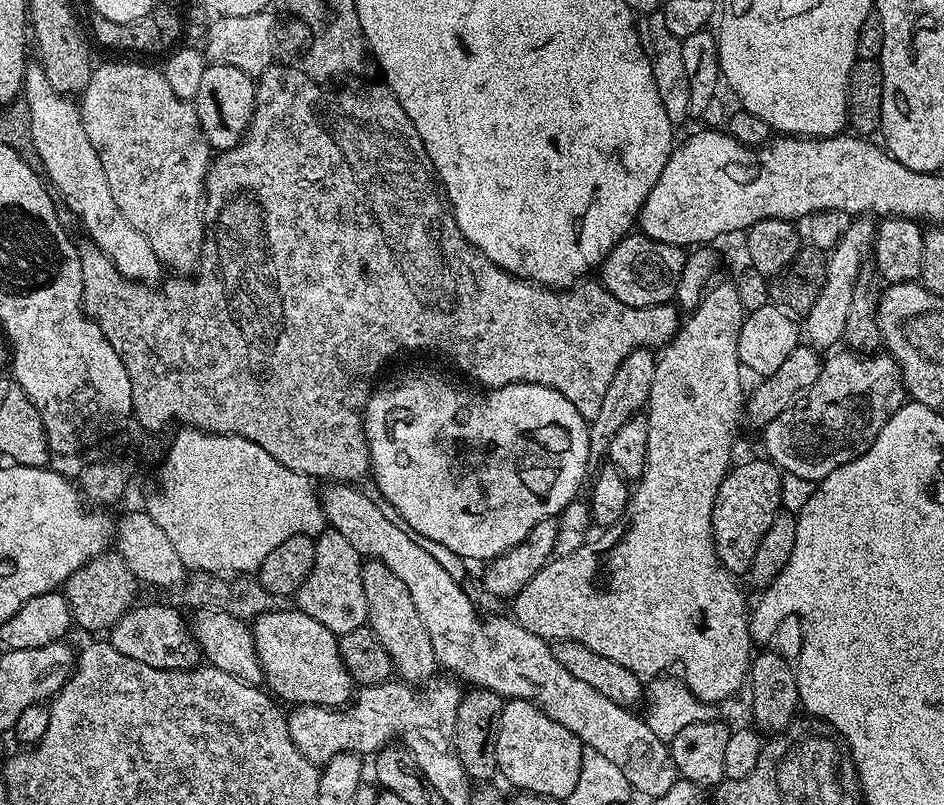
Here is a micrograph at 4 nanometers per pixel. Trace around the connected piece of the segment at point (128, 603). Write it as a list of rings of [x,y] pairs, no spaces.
[[[108,550],[103,556],[95,556],[74,574],[70,574],[66,585],[66,595],[72,607],[75,627],[96,632],[92,634],[107,633],[125,614],[132,611],[137,603],[136,587],[136,576],[115,551]]]

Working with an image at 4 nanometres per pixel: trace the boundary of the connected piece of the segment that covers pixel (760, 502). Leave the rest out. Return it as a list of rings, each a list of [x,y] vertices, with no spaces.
[[[767,458],[739,464],[724,477],[712,511],[712,537],[716,543],[716,553],[724,568],[733,574],[747,573],[751,569],[758,542],[762,542],[762,534],[770,530],[770,522],[774,522],[782,508],[781,469]]]

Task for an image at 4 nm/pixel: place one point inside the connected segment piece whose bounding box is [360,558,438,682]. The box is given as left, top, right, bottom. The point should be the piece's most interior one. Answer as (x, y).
(392, 616)

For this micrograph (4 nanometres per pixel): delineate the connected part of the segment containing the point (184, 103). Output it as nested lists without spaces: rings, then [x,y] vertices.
[[[148,64],[93,67],[88,85],[79,99],[80,121],[86,130],[86,138],[90,138],[90,146],[94,146],[98,158],[102,158],[102,170],[106,170],[110,194],[114,194],[114,202],[118,202],[118,210],[122,210],[127,224],[149,240],[149,253],[164,257],[165,262],[173,264],[177,274],[191,273],[198,262],[196,252],[204,229],[201,201],[205,196],[208,170],[214,160],[214,152],[204,136],[195,103],[180,98],[171,89],[163,71]]]

